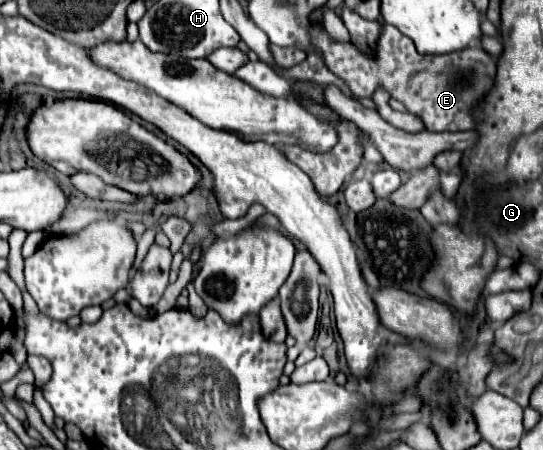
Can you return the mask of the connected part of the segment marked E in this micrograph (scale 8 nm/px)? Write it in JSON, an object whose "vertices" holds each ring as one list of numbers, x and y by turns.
{"vertices":[[320,24,310,26,310,36,312,36,312,44,310,44,308,52,312,52,314,48,320,48,320,52,324,54,326,66,338,78,346,80,346,84,350,86,350,90,356,96,368,98,378,86,384,86,392,98,402,102,406,106,406,110,410,114,418,116,424,122,426,130,432,130,432,132,444,132,450,128,450,124,452,124,452,132,472,130,474,128,474,120,470,116,472,106,486,96,486,92,492,88,494,76,496,76,496,62,480,46,468,46,468,50,458,50,452,54,418,54,414,42,408,36,404,36,400,30,396,30,394,26,388,26,388,24,384,24,384,30,382,30,382,36,378,40,374,54,362,54,352,42,344,42,344,44,334,42]]}

